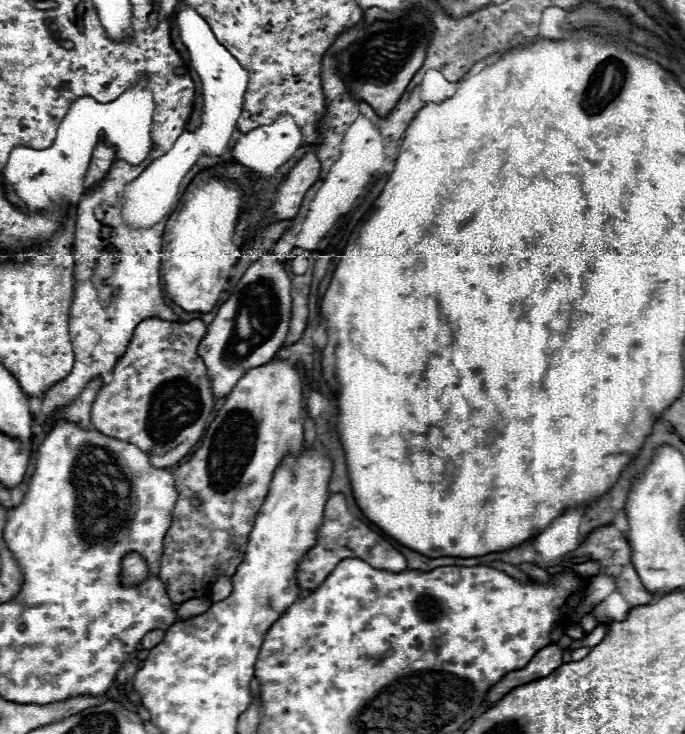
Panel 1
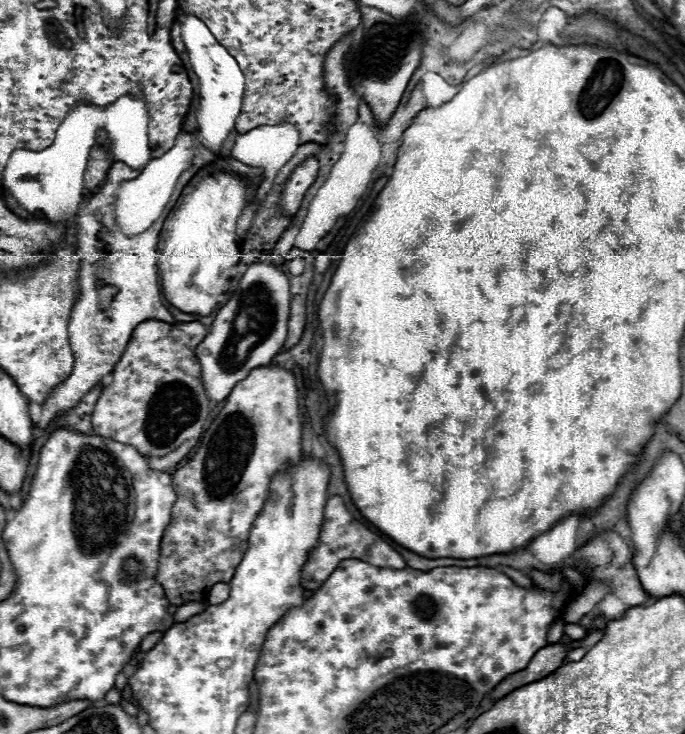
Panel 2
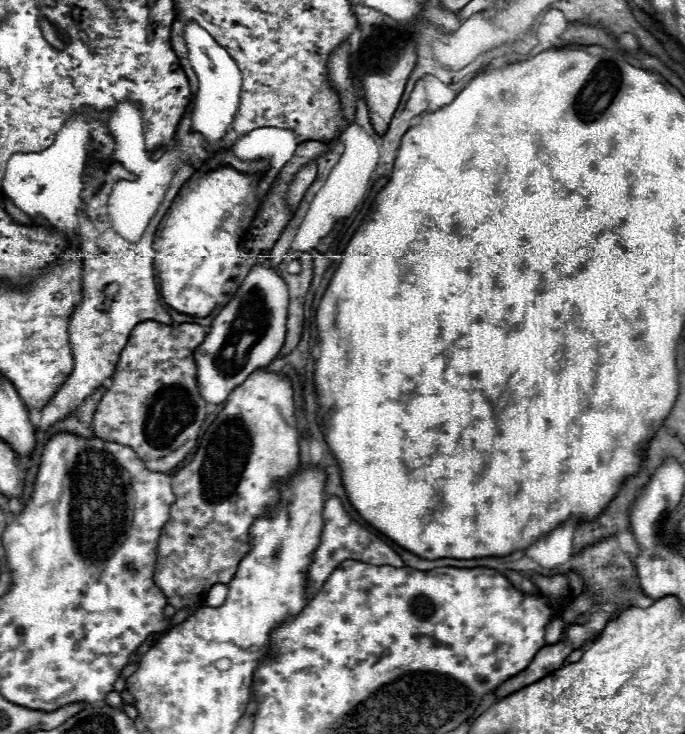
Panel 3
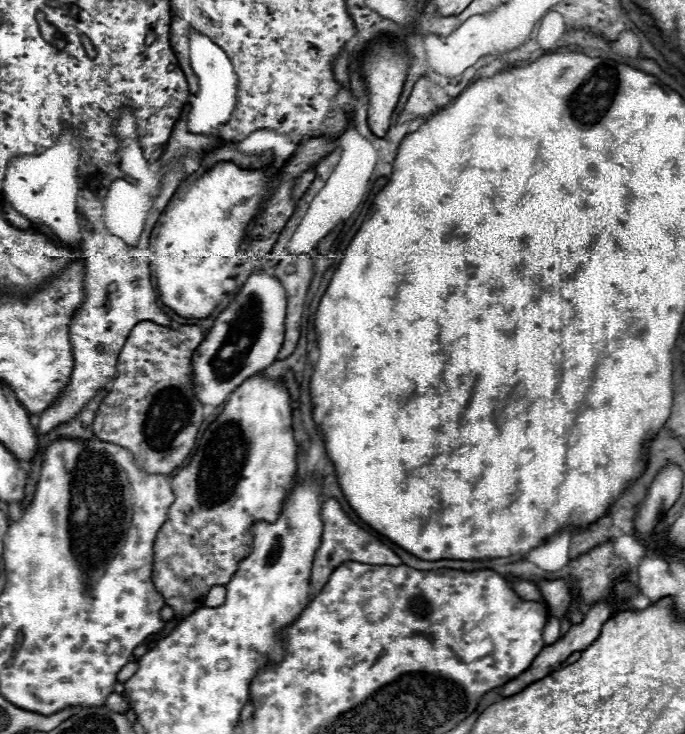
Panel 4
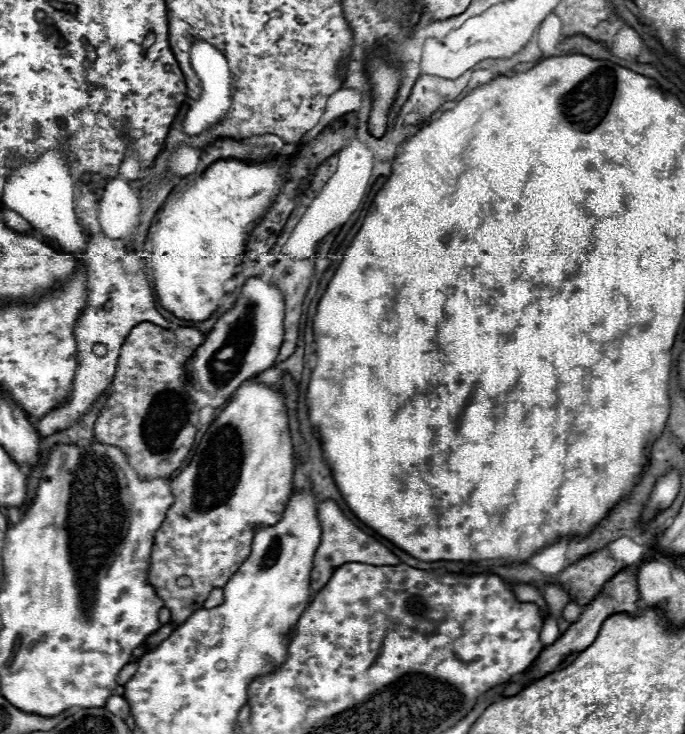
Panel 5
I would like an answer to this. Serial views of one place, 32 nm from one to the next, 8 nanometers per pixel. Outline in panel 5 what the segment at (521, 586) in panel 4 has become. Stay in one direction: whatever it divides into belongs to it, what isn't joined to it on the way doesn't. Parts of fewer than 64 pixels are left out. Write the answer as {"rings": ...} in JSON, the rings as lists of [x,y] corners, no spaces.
{"rings":[[[516,584],[513,591],[520,602],[534,602],[540,606],[542,614],[548,613],[548,607],[541,593],[529,584]]]}

